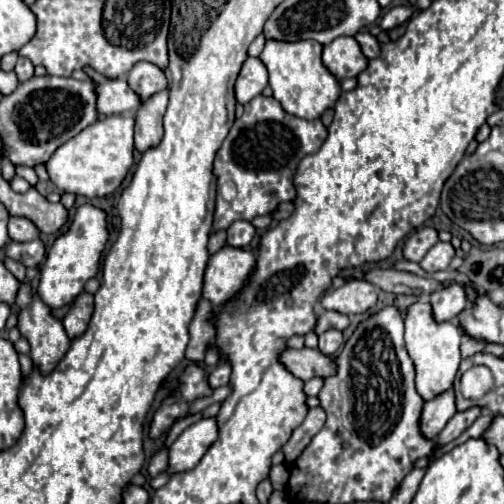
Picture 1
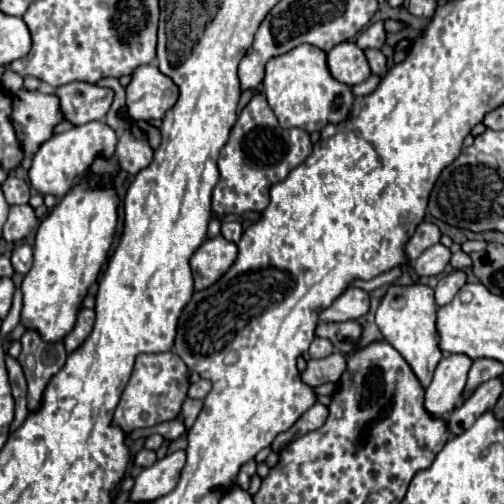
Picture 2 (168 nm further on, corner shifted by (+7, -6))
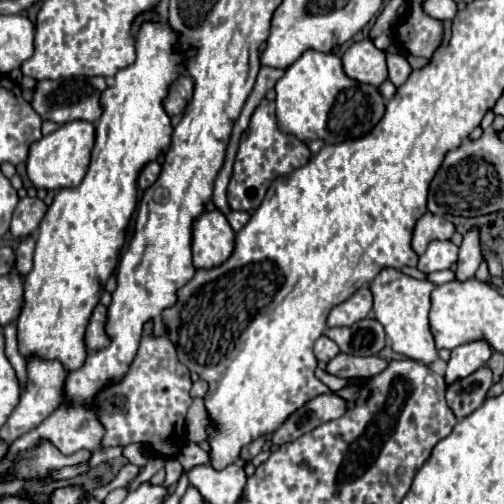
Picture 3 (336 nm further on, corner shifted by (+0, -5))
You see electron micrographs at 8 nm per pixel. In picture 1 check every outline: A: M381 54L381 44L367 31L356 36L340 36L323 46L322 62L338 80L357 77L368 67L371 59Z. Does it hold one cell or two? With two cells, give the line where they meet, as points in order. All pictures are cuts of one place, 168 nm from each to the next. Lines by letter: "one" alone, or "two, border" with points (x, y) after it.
A: two, border (355, 36), (354, 38), (361, 52), (368, 60)

